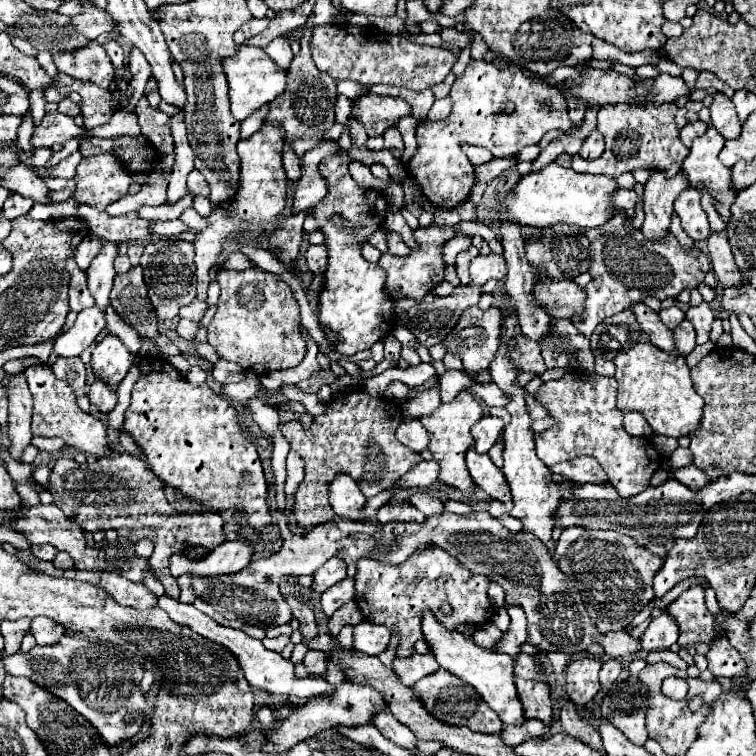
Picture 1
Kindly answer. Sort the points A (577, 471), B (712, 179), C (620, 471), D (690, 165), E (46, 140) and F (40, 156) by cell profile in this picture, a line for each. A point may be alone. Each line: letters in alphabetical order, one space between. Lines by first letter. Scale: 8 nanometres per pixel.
A
B D
C
E
F

